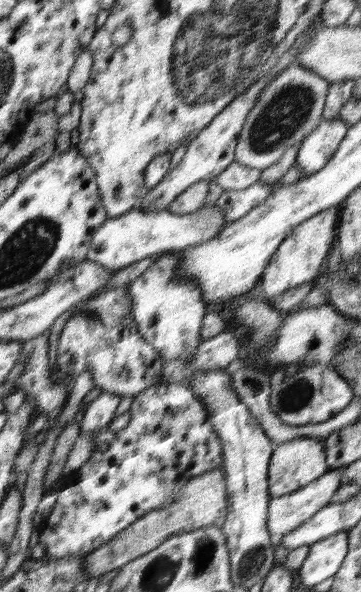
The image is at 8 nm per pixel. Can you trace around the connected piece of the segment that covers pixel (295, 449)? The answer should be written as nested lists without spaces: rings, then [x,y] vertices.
[[[297,437],[286,443],[275,444],[270,465],[270,498],[280,497],[314,482],[330,469],[327,464],[326,443],[322,438]]]

